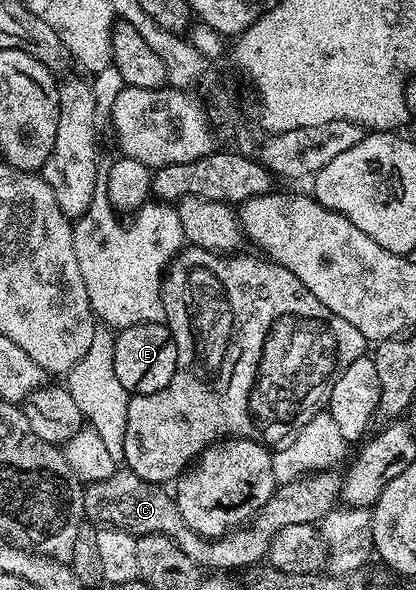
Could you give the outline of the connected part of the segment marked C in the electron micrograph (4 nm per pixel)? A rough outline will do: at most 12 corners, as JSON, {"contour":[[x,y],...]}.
{"contour":[[340,471],[282,484],[228,536],[200,536],[160,484],[85,484],[84,519],[170,536],[202,570],[252,569],[286,526],[341,500]]}

